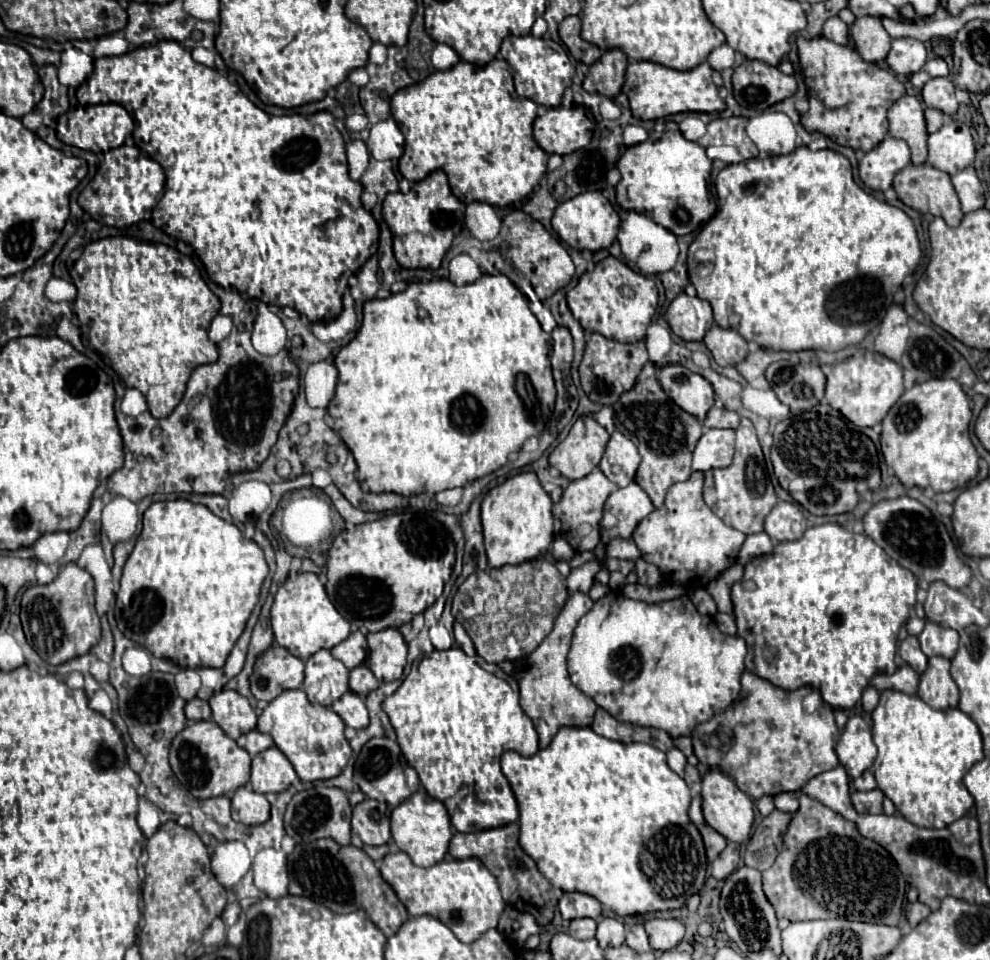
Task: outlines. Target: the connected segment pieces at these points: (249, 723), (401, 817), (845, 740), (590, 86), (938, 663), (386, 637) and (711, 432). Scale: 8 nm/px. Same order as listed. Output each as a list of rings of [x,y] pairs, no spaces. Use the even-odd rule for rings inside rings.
[[[217,691],[209,699],[213,721],[231,737],[253,731],[257,725],[257,713],[249,705],[249,701],[237,691]]]
[[[417,791],[409,799],[405,799],[401,805],[397,805],[391,813],[391,835],[397,847],[415,861],[419,867],[435,865],[447,855],[447,845],[453,837],[451,823],[447,809],[441,801],[435,801],[431,795]]]
[[[861,715],[849,717],[849,721],[837,741],[835,751],[837,751],[839,763],[847,769],[849,777],[857,779],[863,771],[867,771],[877,757],[877,747],[871,739],[869,721]]]
[[[621,49],[603,51],[599,61],[595,61],[589,67],[589,73],[583,81],[583,89],[589,93],[615,97],[621,91],[625,67],[627,67],[627,57]]]
[[[931,657],[925,673],[919,679],[919,693],[933,709],[951,709],[959,703],[959,687],[949,675],[949,659]]]
[[[397,629],[367,633],[367,665],[379,681],[395,681],[403,675],[407,663],[407,643]]]
[[[707,429],[693,451],[693,471],[727,467],[733,457],[733,445],[733,429]]]

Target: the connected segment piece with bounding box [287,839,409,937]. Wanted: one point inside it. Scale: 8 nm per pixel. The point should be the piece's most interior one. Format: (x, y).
(343, 878)

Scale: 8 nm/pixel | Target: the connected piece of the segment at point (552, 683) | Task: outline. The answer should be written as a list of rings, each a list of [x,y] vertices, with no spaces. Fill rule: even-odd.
[[[571,593],[567,599],[567,605],[563,607],[563,613],[559,613],[555,621],[555,629],[543,639],[539,649],[535,649],[531,655],[515,661],[513,665],[513,679],[519,683],[519,701],[523,711],[531,717],[537,733],[539,733],[539,747],[545,749],[559,731],[559,727],[589,727],[593,721],[593,715],[597,711],[597,705],[591,697],[587,697],[581,689],[577,689],[567,673],[567,653],[571,647],[573,631],[579,623],[579,619],[593,607],[593,601],[585,593]]]

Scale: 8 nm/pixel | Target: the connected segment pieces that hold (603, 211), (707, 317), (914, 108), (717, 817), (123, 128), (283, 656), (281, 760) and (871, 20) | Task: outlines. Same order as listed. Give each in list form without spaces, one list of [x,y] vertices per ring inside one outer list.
[[[585,191],[573,199],[563,201],[555,209],[551,225],[567,245],[571,245],[579,251],[583,251],[583,249],[599,251],[599,249],[611,247],[611,243],[615,241],[615,235],[619,229],[619,215],[613,209],[613,205],[599,191]]]
[[[679,293],[671,301],[665,319],[671,331],[683,341],[701,341],[713,325],[711,305],[699,297],[689,297],[687,293]]]
[[[903,95],[893,103],[887,113],[891,137],[903,139],[911,149],[911,161],[915,165],[925,163],[927,159],[927,129],[923,117],[923,105],[917,97]]]
[[[711,769],[703,777],[703,817],[707,825],[711,825],[717,833],[721,833],[727,841],[735,843],[745,843],[751,835],[751,825],[753,825],[753,801],[731,781],[729,775],[725,775],[719,769]]]
[[[117,103],[78,106],[60,115],[56,121],[56,133],[60,141],[93,153],[107,153],[115,147],[121,147],[125,137],[133,131],[133,127],[135,123],[131,115]]]
[[[269,647],[257,657],[249,677],[253,697],[273,701],[285,689],[299,689],[303,683],[303,667],[303,661],[285,647]]]
[[[269,747],[253,757],[251,785],[257,793],[281,793],[295,779],[297,773],[293,765],[277,747]]]
[[[859,17],[851,25],[851,37],[855,41],[855,47],[859,55],[865,61],[877,63],[883,61],[891,49],[891,37],[881,25],[879,17]]]

